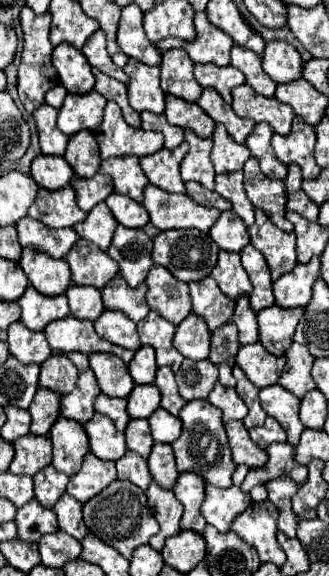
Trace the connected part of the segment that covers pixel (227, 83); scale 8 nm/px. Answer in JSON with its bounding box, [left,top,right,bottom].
[194,65,244,103]

